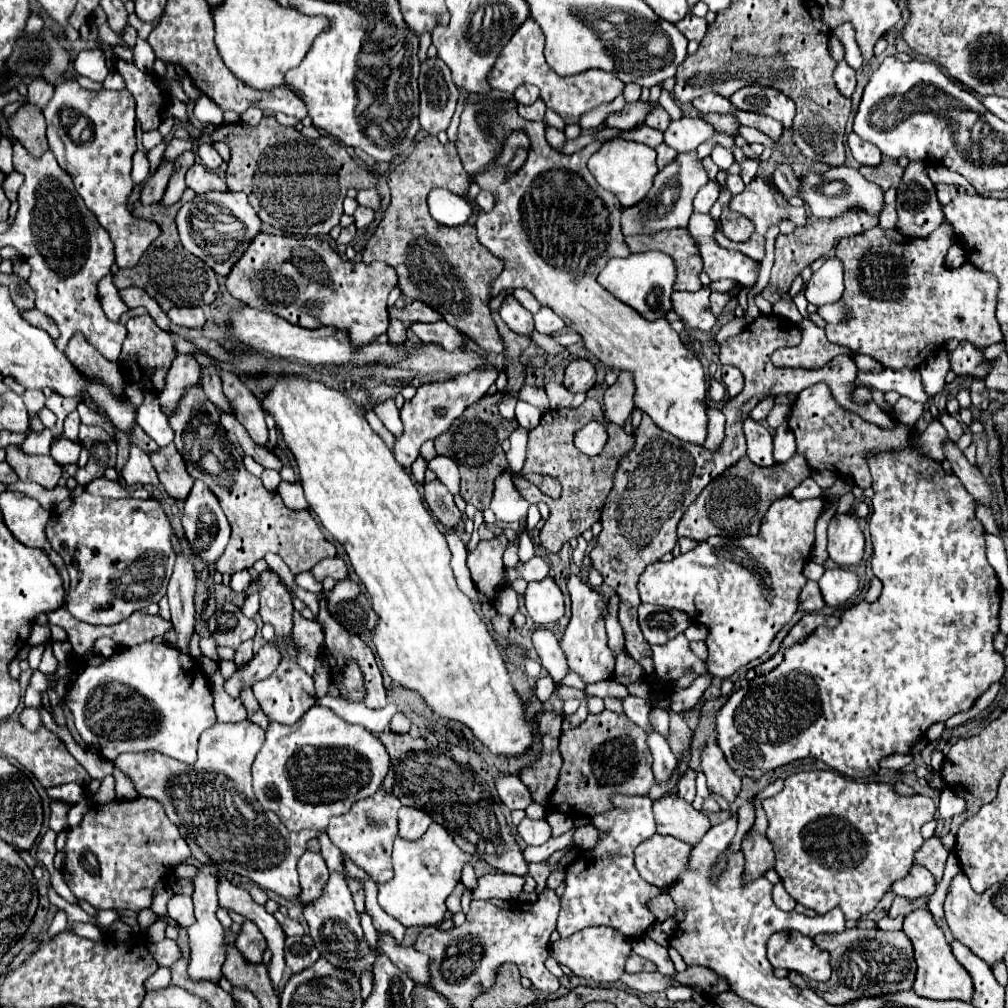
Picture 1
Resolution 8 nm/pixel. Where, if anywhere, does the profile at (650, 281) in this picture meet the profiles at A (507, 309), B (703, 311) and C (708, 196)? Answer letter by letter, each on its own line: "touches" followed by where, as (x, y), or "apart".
A: apart
B: touches (670, 300)
C: apart

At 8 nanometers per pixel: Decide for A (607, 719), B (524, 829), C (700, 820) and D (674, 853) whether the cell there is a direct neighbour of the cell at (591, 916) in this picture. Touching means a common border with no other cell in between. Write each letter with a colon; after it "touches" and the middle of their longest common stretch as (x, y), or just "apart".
A: touches (630, 795)
B: apart
C: touches (654, 816)
D: touches (636, 866)

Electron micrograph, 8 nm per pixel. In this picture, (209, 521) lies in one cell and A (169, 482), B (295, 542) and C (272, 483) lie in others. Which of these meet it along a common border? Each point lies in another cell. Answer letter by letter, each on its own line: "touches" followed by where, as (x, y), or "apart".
A: touches (189, 491)
B: touches (222, 511)
C: apart

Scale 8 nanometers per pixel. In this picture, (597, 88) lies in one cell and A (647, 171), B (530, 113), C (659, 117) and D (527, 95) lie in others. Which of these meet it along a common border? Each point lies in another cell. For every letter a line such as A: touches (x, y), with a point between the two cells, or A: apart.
A: apart
B: touches (544, 102)
C: apart
D: touches (529, 84)

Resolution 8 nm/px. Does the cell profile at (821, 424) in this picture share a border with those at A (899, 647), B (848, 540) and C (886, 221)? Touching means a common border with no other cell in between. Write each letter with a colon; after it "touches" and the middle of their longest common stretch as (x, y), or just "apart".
A: touches (884, 452)
B: apart
C: apart

